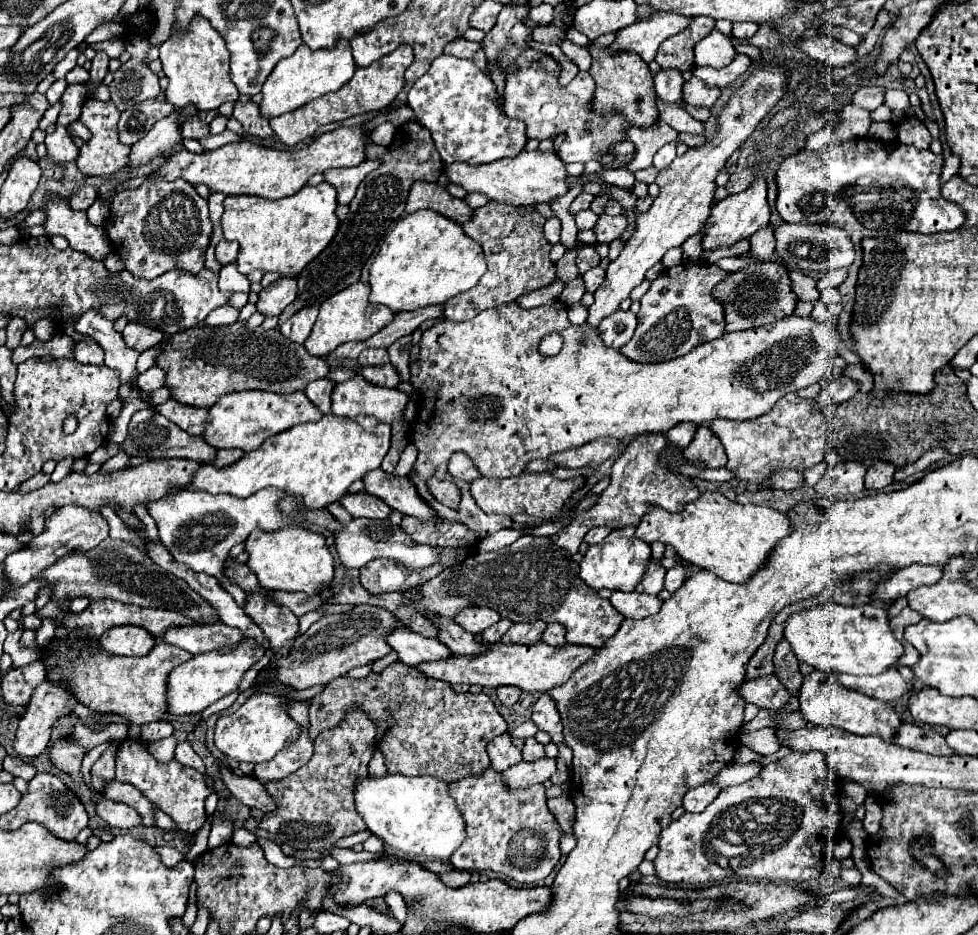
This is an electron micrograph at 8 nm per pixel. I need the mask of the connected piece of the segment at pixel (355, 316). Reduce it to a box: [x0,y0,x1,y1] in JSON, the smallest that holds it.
[305,281,395,357]

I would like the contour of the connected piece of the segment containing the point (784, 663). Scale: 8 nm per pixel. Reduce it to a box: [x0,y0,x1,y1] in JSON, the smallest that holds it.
[773,639,803,693]

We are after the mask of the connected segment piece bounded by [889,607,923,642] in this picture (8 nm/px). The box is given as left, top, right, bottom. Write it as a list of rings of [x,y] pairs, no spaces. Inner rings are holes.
[[[905,607],[895,619],[891,619],[889,621],[889,625],[891,625],[891,629],[893,629],[893,634],[899,642],[903,640],[903,633],[906,627],[909,625],[914,625],[915,623],[919,623],[923,616],[921,613],[917,613],[913,611],[913,609],[909,609],[909,607]]]

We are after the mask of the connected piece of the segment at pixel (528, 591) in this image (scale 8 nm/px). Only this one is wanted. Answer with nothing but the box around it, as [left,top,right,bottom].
[403,535,625,647]

